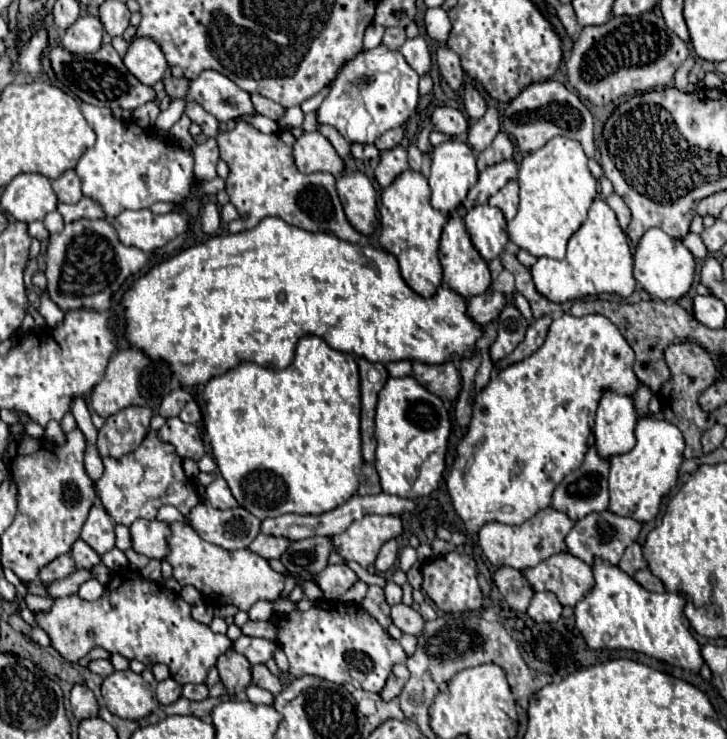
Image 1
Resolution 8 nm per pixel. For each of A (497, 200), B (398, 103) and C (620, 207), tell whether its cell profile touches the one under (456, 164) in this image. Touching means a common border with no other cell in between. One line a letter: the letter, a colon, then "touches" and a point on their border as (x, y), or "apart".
A: apart
B: apart
C: apart

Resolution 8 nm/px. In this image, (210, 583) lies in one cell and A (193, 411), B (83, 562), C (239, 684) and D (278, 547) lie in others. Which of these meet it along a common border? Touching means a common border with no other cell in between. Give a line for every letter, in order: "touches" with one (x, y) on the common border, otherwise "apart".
A: apart
B: apart
C: apart
D: touches (257, 554)

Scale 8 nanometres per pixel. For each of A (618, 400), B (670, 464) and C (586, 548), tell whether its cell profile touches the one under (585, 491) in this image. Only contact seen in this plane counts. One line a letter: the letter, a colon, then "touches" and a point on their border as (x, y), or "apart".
A: touches (599, 454)
B: touches (608, 484)
C: touches (592, 512)

